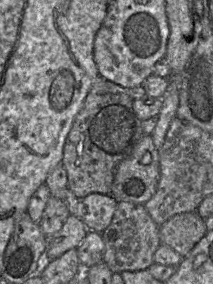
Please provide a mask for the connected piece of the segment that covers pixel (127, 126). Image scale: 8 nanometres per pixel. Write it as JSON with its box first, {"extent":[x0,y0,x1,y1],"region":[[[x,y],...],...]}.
{"extent":[61,77,143,199],"region":[[[98,77],[74,118],[64,145],[61,163],[67,172],[68,188],[79,199],[91,193],[111,195],[117,166],[132,153],[143,135],[126,89]]]}

